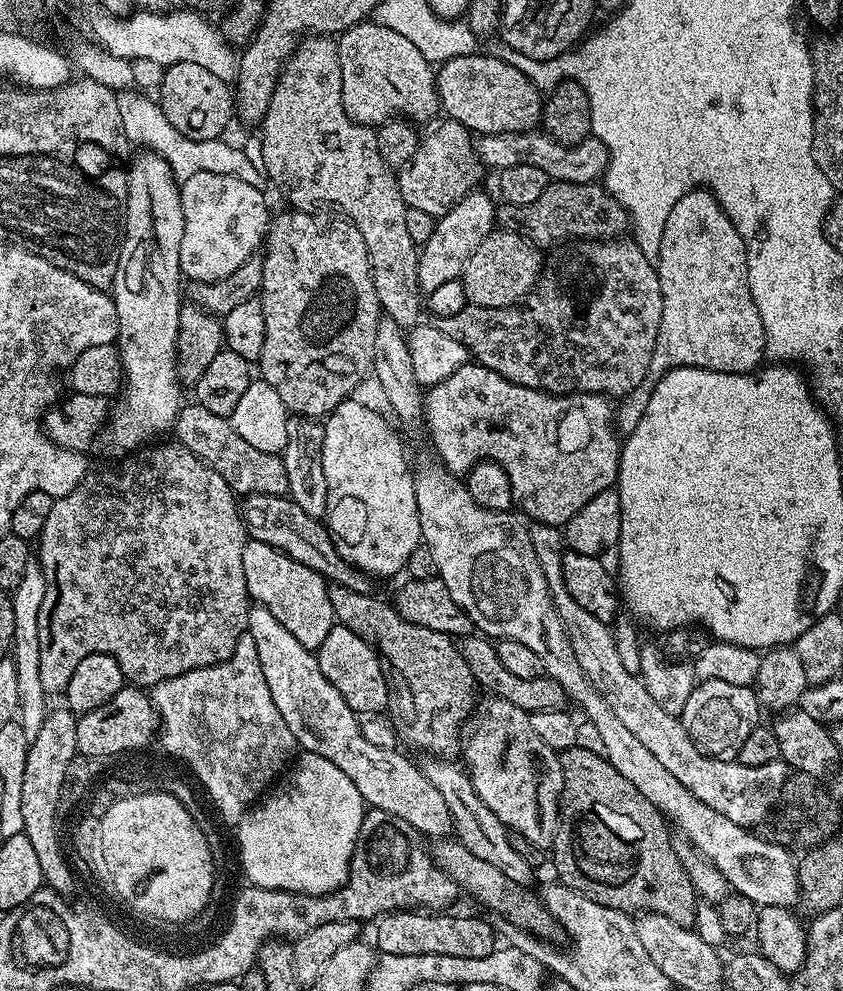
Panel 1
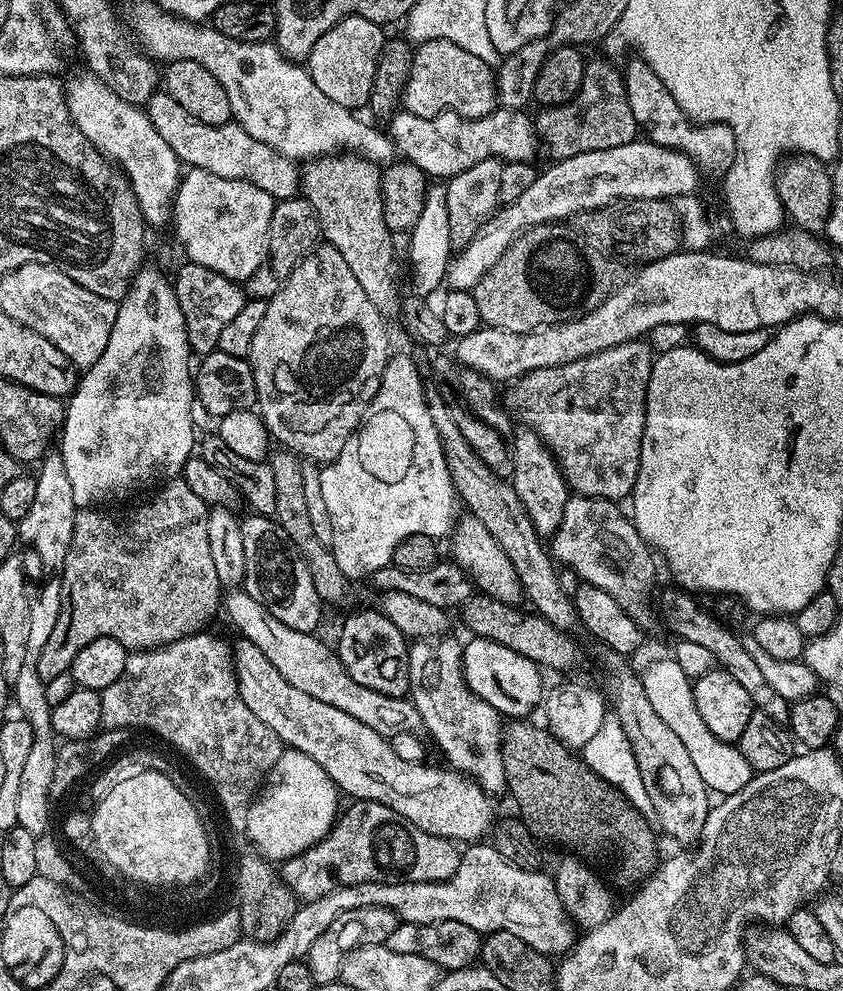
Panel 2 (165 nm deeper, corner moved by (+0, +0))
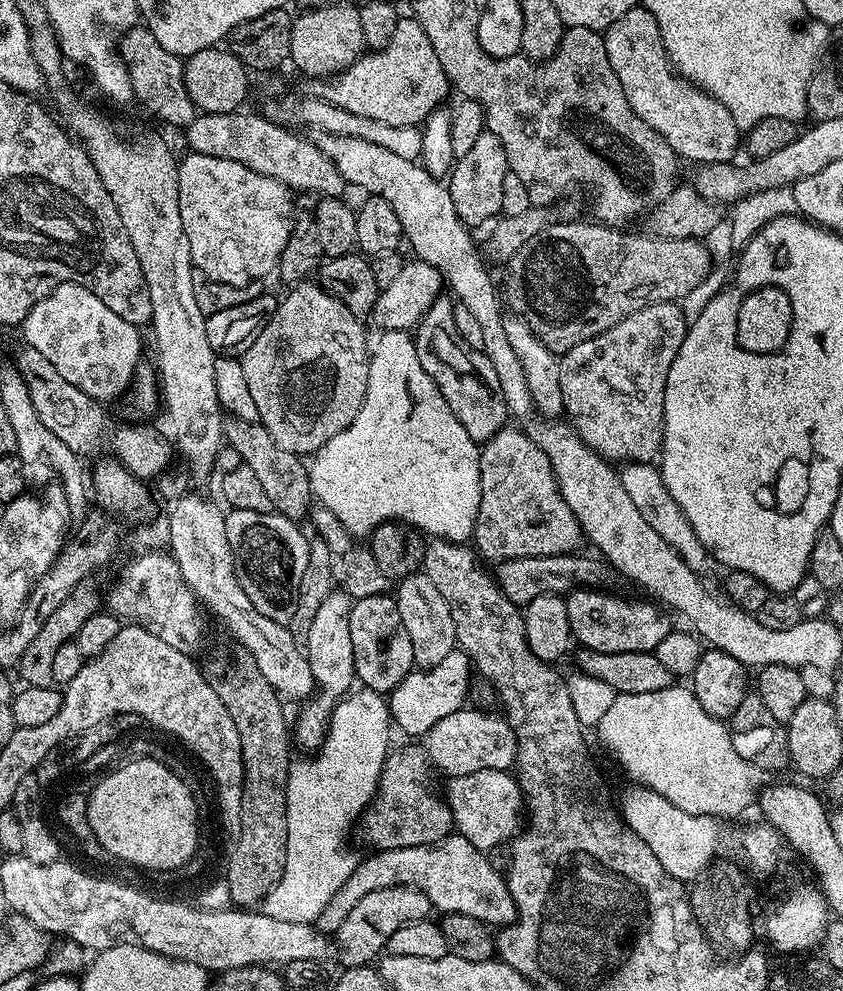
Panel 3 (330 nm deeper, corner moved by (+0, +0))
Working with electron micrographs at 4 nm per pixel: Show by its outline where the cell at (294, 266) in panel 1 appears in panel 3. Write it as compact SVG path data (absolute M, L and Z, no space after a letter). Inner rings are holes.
M300 282L287 289L288 293L285 294L284 300L282 296L277 303L270 322L262 330L262 334L258 334L258 338L254 338L250 350L246 350L240 360L242 370L246 370L246 383L251 396L254 397L254 406L258 406L259 423L263 424L264 429L270 434L270 438L274 438L274 442L278 442L278 446L282 446L282 450L295 452L301 458L314 454L322 446L326 446L326 442L330 442L330 438L334 438L334 434L342 434L342 430L346 430L346 426L350 426L350 422L354 422L366 394L368 361L370 359L370 340L364 337L364 328L360 325L363 323L348 311L348 305L343 299L337 298L332 292L321 287L319 283L312 283Z

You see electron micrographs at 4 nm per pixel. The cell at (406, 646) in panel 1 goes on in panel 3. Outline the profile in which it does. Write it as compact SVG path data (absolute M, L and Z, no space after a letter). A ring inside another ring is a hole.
M251 420L224 421L224 435L227 447L231 448L243 463L254 470L262 490L266 490L266 498L270 498L273 509L288 520L303 521L309 515L308 503L313 503L312 483L308 477L305 461L290 450L282 450L274 438L264 429L263 424Z

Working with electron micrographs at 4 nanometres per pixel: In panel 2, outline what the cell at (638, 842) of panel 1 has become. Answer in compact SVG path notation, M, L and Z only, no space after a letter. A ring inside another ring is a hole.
M512 718L503 725L503 732L501 734L501 742L498 745L498 760L504 763L504 776L508 779L508 788L512 791L512 796L516 799L516 804L520 807L519 815L526 818L526 823L533 833L537 837L542 838L545 836L546 839L554 840L556 839L560 844L574 844L578 840L585 836L588 839L588 848L592 852L597 852L600 856L605 856L606 859L612 863L612 868L616 871L616 876L624 884L635 885L645 878L652 875L658 867L658 859L656 860L656 836L652 833L652 828L648 825L648 816L645 813L638 811L638 809L632 807L623 796L619 794L614 794L614 789L612 785L606 783L606 781L601 778L598 774L594 774L592 769L584 763L583 759L579 755L574 754L573 749L565 746L565 744L560 743L551 732L545 730L543 727L535 728L532 724L527 724L529 721L524 718Z

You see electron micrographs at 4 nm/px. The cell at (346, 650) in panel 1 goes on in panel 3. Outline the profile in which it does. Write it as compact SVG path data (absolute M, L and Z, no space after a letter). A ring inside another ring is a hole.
M391 595L362 598L353 603L350 638L354 642L356 680L363 687L388 694L413 671L414 646L410 646L410 634L406 634L406 626L402 626L402 614L398 614L398 606Z

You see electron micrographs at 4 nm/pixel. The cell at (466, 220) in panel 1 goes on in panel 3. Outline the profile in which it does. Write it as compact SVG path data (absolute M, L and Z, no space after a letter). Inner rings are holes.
M485 130L475 139L474 146L452 165L451 173L446 180L448 193L454 202L454 210L461 222L469 229L476 230L479 224L484 224L487 220L495 221L501 215L502 182L508 179L510 173L506 150L500 139Z

